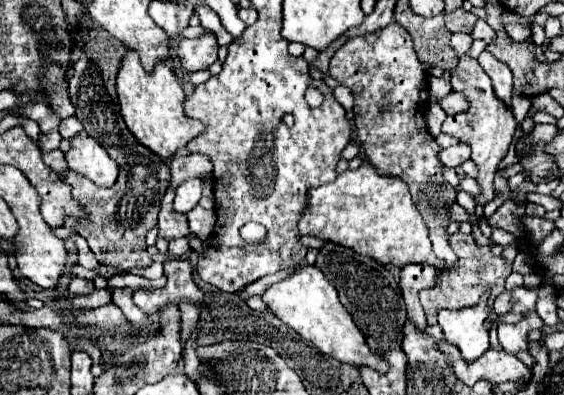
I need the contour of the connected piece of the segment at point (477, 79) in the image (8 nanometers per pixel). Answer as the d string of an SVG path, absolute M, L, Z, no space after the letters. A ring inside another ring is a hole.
M465 53L459 59L459 65L451 73L451 85L453 85L453 91L467 97L469 109L463 111L463 113L457 113L457 115L449 115L443 123L443 133L453 135L459 141L471 143L471 151L473 151L471 159L473 159L473 163L477 163L477 169L479 169L475 179L481 187L481 193L475 195L475 203L485 205L493 199L493 193L495 193L493 177L497 173L497 167L499 167L501 159L507 155L507 149L513 141L513 135L515 135L515 129L519 127L519 123L517 123L515 115L511 113L511 109L501 99L497 99L495 89L491 85L491 79L481 69L479 61L473 59L469 53Z

